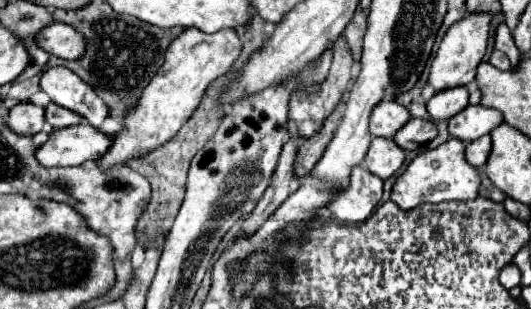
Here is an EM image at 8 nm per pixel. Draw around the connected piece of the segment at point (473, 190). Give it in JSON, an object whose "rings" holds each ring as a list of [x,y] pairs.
{"rings":[[[489,134],[477,138],[475,142],[469,142],[467,150],[465,150],[465,142],[451,138],[445,144],[419,154],[407,166],[405,174],[401,174],[393,186],[391,200],[399,208],[405,208],[405,210],[411,210],[421,202],[437,204],[437,202],[447,202],[447,200],[475,200],[479,196],[479,184],[481,184],[481,176],[479,176],[477,168],[487,162],[489,152],[491,152],[491,136]]]}

